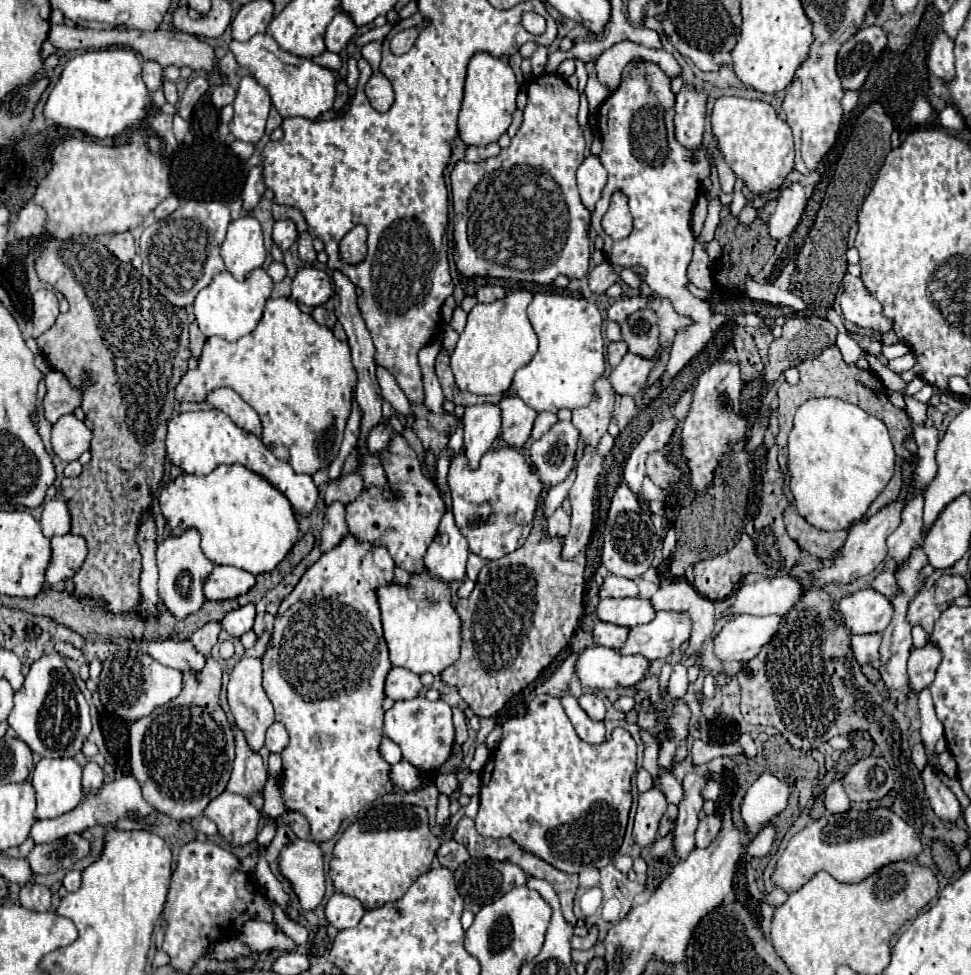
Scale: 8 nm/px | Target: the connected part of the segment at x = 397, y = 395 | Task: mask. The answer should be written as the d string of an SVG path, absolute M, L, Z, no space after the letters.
M376 367L376 377L378 377L378 383L380 383L380 389L382 389L382 397L400 413L400 415L410 415L412 417L412 411L410 411L410 403L406 399L406 395L402 393L402 389L398 387L394 375L390 371L386 371L384 367Z

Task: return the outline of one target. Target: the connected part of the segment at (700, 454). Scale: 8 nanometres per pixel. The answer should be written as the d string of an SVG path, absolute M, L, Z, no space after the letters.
M718 361L710 369L706 369L694 389L694 401L690 407L688 417L682 425L682 459L686 461L686 467L690 471L690 487L696 491L702 491L706 485L710 485L714 469L718 465L718 457L722 453L738 451L744 447L744 443L728 443L732 439L738 439L744 431L744 423L736 413L738 399L742 389L742 377L740 377L740 365Z

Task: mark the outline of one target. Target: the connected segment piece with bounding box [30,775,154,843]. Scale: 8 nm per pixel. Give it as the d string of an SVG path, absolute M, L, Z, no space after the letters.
M124 775L120 779L114 779L112 783L106 783L100 793L90 795L84 799L76 809L56 817L56 819L42 819L36 821L32 827L30 837L34 843L50 843L56 839L62 839L70 833L82 833L84 829L90 829L94 825L116 825L120 819L132 819L132 817L148 817L154 811L154 807L140 795L140 785L132 775Z

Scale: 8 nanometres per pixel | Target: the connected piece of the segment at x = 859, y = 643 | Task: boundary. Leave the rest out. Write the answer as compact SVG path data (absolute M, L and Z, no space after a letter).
M852 635L850 637L850 649L854 653L854 659L860 665L876 661L880 641L882 641L882 635Z

